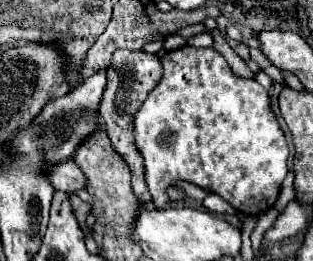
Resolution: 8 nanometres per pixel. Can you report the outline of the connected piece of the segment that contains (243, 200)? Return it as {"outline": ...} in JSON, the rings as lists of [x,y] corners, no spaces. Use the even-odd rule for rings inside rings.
{"outline":[[[185,45],[167,51],[161,57],[161,63],[161,81],[135,113],[135,143],[145,159],[145,181],[153,203],[157,207],[165,207],[169,203],[167,187],[179,181],[189,181],[223,197],[245,215],[257,215],[271,209],[287,175],[289,149],[285,135],[269,107],[267,89],[263,89],[255,79],[233,75],[223,55],[215,49],[195,49]]]}

